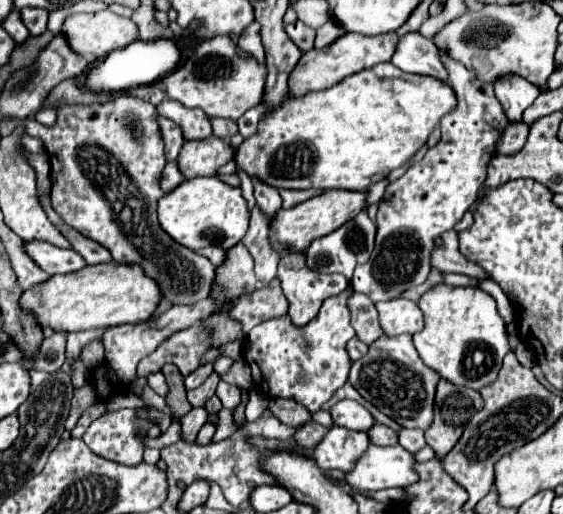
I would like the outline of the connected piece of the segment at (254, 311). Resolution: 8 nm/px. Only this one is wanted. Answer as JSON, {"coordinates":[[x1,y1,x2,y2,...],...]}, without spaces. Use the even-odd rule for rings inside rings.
{"coordinates":[[274,277,268,283,268,287,256,291,252,295,240,297,238,303,230,311,230,315,234,319,244,323,244,333,248,333,252,327,256,327,268,319,282,317,286,313,288,313,288,301,282,293,278,277]]}

